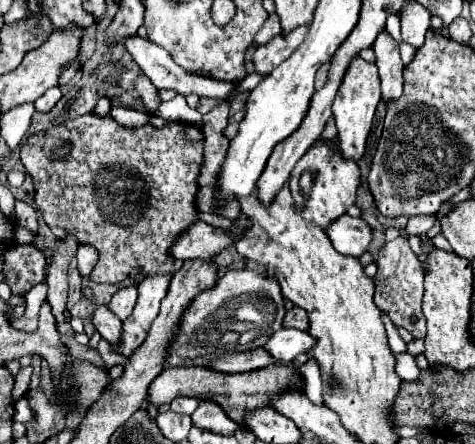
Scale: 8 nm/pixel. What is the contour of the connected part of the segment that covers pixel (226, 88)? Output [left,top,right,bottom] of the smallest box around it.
[125,36,235,100]

